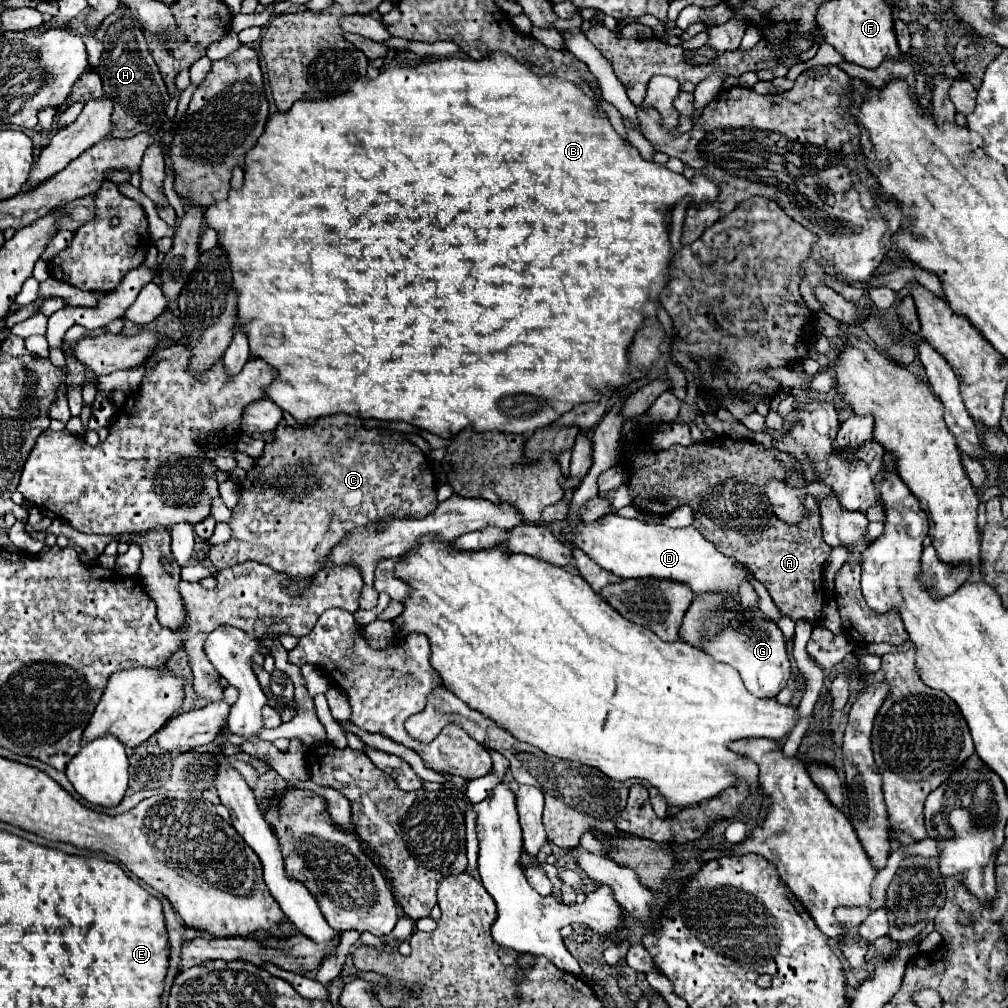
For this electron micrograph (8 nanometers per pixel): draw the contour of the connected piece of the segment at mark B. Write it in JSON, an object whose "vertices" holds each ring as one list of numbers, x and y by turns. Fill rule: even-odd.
{"vertices":[[500,52,482,58,482,60,472,60,472,58,444,58,432,61,423,61,418,66,412,68,390,68,380,72,376,80,358,80,350,92,336,96,334,100,316,100,314,104,294,104,290,112,286,114,274,114,266,128,264,134,258,138,258,144,246,154,246,168,244,168,244,186,240,190,230,190,228,198,222,202,212,204,204,216,210,228,218,232,218,242,220,246,228,252,230,256,230,268,234,274,234,288,240,294,238,300,238,322,246,320,246,332,250,332,250,350,252,356,258,356,278,368,280,376,274,380,270,388,266,388,268,398,272,398,284,412,290,412,298,422,308,422,308,420,318,420,320,416,328,416,332,412,344,412,356,418,376,418,376,420,402,420,408,424,414,424,422,430,434,432,442,438,448,438,450,434,462,432,466,426,474,428,476,432,486,432,486,430,500,430,500,432,510,432,510,434,532,434,538,428,544,428,552,424,558,416,564,412,570,412,574,406,582,402,598,402,604,394,600,388,608,388,610,392,620,392,628,384,632,384,630,378,630,358,628,350,634,342,636,332,642,328,642,324,648,318,656,318,656,310,660,306,660,294,672,280,670,276,670,264,674,258,670,238,668,238,668,228,666,228,666,216,668,210,672,210,678,202,682,202,686,196,690,202,708,202,712,204,718,198,720,188,714,186,712,180,708,180,702,174,694,174,692,180,688,180,684,174,672,172,662,164,656,164,652,160,644,160,640,152,626,142,608,122,608,116,602,108,596,106,592,96,582,90,580,86,568,82,568,80,558,80,554,76,536,76,530,72,524,64,516,62,512,56,502,56]]}

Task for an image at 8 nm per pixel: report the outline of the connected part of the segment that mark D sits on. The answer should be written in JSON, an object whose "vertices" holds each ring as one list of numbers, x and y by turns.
{"vertices":[[612,512,596,520,594,524,582,522,582,528,578,528,578,536,570,536,570,526,568,526,566,538,574,546,590,554,590,558,598,562,602,568,622,578,672,580,672,582,686,584,694,594,720,592,726,596,736,596,744,582,750,584,748,570,738,562,734,562,730,556,722,554,694,526,670,528,664,524,628,520]]}

